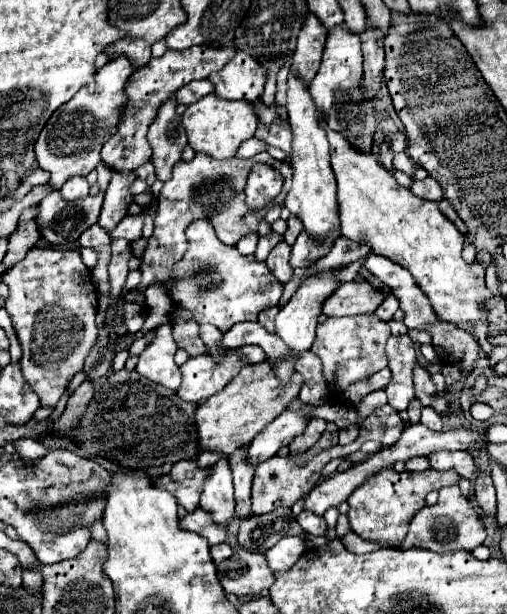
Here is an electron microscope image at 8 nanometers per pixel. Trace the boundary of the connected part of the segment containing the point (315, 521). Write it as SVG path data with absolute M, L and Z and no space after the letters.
M303 510L297 518L297 522L301 524L301 528L311 534L311 536L325 536L327 534L327 524L323 520L323 516L315 516L313 512Z

